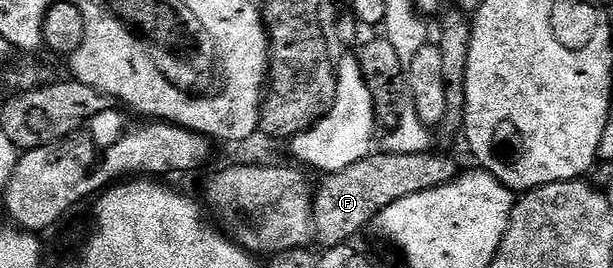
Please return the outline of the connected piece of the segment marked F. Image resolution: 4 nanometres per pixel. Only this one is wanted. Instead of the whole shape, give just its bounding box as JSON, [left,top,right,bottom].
[312,152,458,248]

